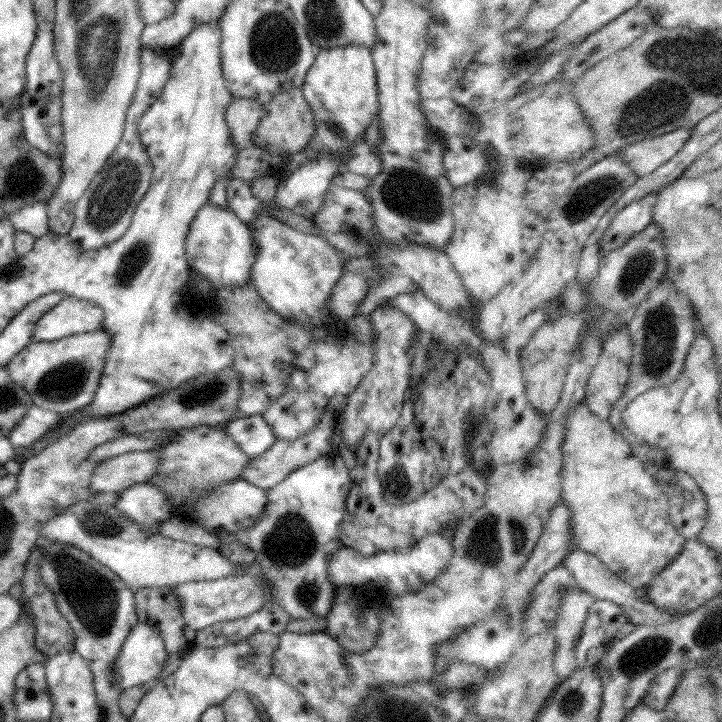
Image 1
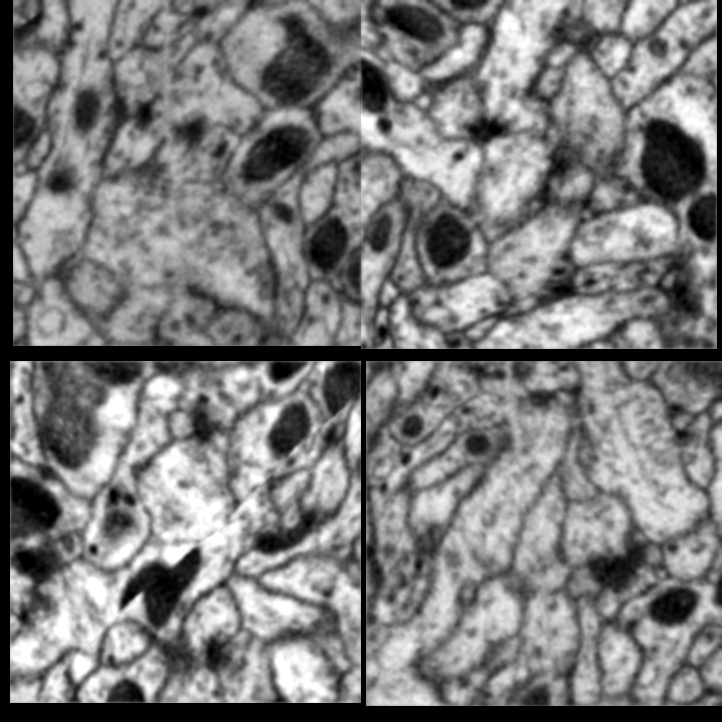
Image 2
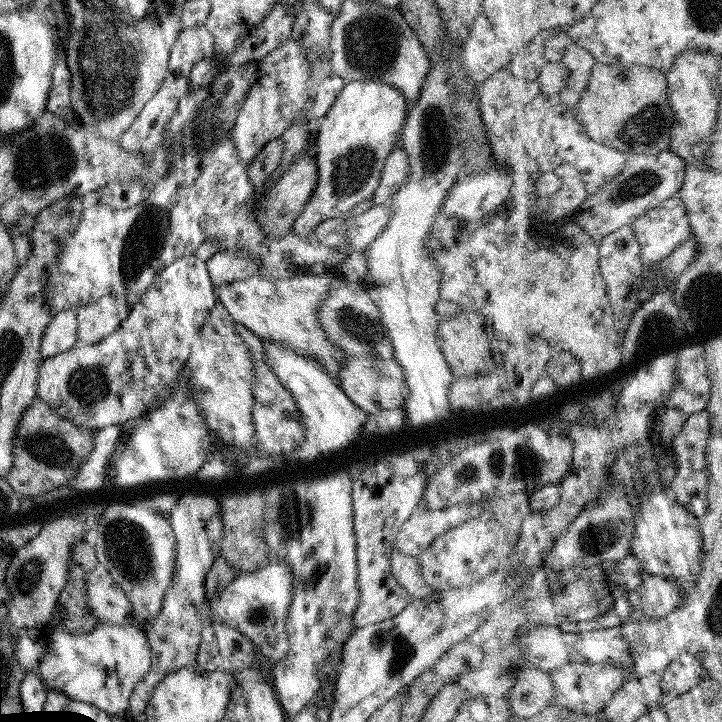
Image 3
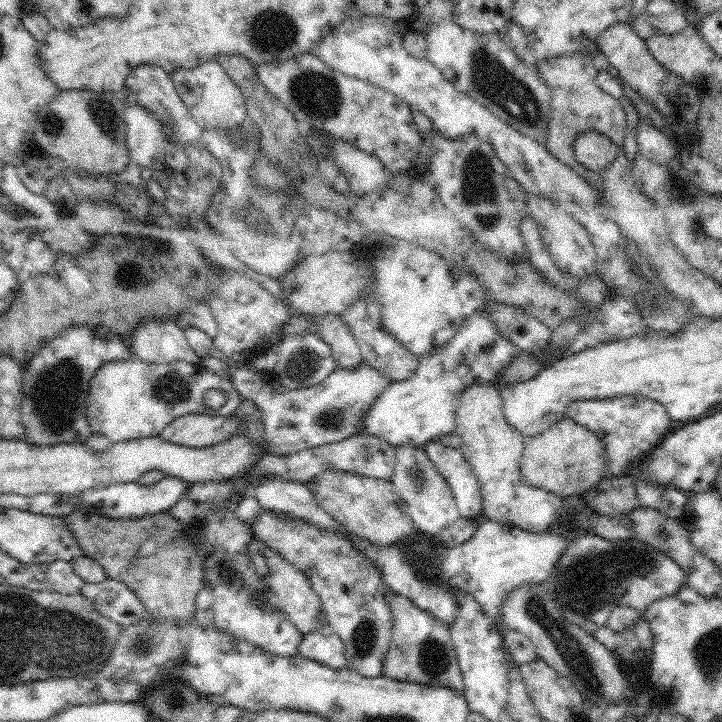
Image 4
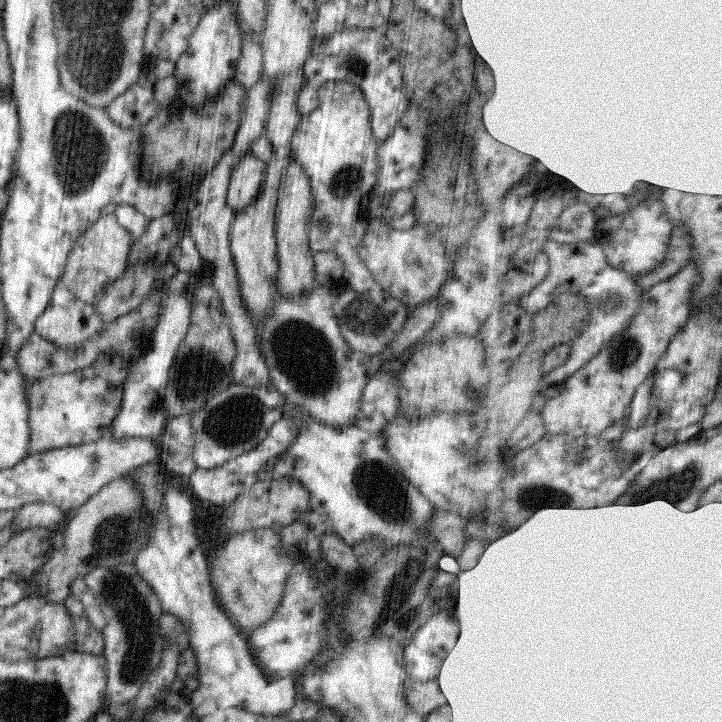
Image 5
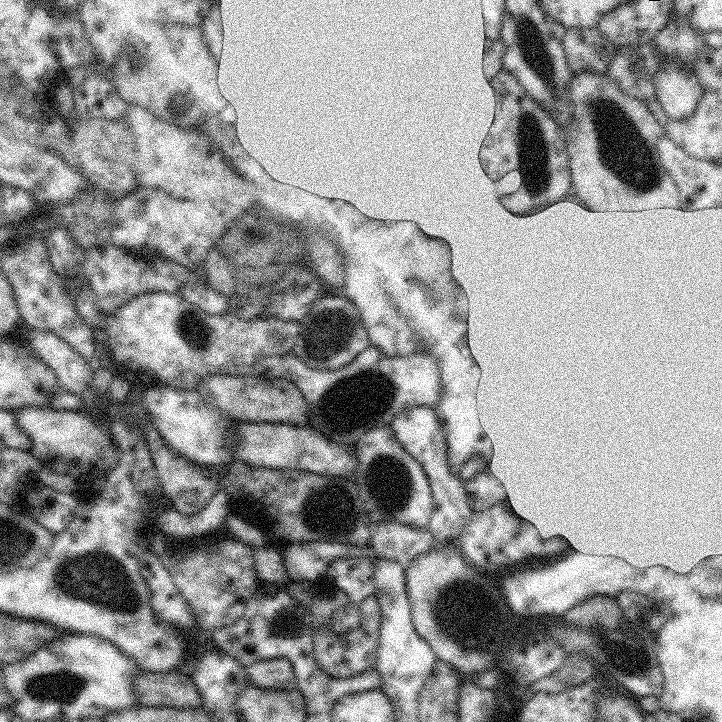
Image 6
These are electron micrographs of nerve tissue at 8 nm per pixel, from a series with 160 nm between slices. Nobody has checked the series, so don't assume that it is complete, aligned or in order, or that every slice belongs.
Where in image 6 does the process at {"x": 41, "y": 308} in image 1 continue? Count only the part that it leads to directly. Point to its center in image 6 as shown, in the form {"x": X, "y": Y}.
{"x": 273, "y": 625}

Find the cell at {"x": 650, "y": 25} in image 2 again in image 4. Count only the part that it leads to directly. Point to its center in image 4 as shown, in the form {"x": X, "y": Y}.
{"x": 368, "y": 456}

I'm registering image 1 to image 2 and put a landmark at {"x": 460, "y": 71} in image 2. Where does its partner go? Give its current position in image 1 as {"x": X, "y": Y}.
{"x": 57, "y": 445}

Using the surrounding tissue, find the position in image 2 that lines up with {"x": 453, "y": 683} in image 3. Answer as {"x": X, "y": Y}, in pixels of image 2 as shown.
{"x": 515, "y": 678}

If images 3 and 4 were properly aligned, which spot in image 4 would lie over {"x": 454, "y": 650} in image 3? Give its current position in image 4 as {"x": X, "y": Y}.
{"x": 667, "y": 251}

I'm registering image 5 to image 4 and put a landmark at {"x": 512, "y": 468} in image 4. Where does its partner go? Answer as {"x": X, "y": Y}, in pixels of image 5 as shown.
{"x": 240, "y": 519}

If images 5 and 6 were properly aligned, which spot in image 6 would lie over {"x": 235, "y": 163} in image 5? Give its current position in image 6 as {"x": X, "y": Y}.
{"x": 140, "y": 429}

